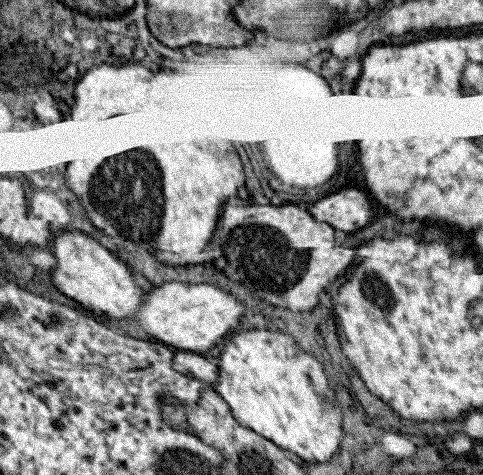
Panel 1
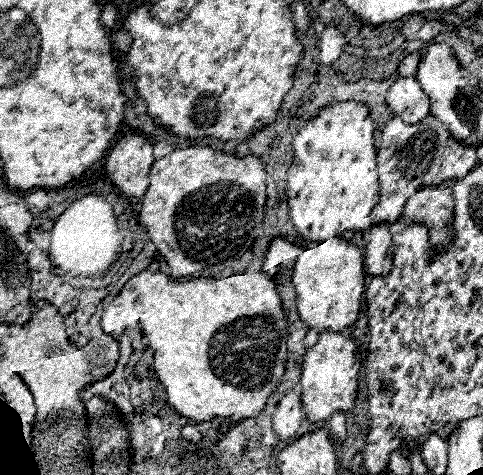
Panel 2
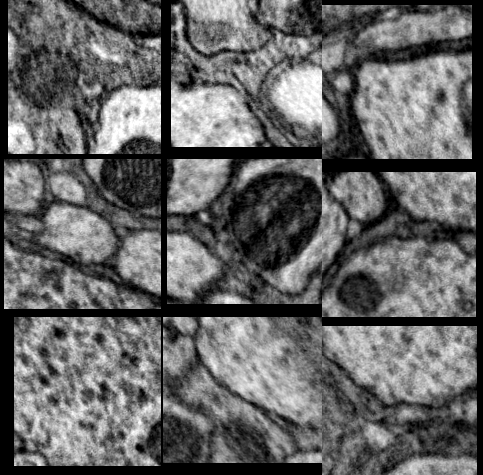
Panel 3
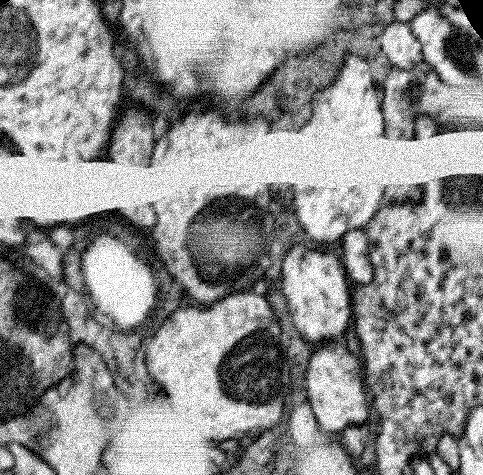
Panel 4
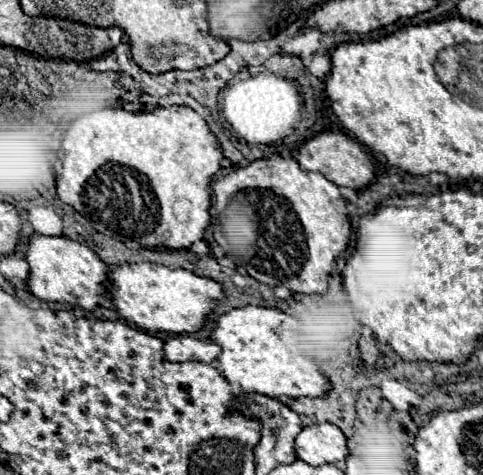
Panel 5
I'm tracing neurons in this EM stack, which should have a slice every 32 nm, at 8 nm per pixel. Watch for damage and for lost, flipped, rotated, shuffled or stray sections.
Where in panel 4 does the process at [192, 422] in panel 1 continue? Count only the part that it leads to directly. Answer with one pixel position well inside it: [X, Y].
[406, 93]

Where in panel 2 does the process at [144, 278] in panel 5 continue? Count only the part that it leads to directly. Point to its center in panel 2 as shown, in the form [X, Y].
[328, 274]

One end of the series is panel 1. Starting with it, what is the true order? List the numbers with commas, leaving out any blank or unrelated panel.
1, 2, 3, 4, 5

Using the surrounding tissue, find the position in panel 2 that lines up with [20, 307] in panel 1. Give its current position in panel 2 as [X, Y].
[387, 422]

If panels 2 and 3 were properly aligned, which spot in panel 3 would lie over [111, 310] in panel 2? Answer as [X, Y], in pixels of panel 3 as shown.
[236, 96]

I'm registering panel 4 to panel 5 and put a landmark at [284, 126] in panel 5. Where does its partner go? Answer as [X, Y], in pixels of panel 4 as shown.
[128, 253]

